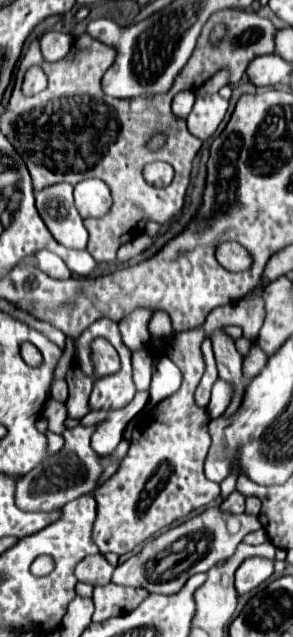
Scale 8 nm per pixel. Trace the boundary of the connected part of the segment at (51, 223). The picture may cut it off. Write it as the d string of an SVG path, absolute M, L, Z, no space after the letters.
M57 183L37 191L37 209L51 235L65 247L85 249L87 229L73 205L73 185Z

